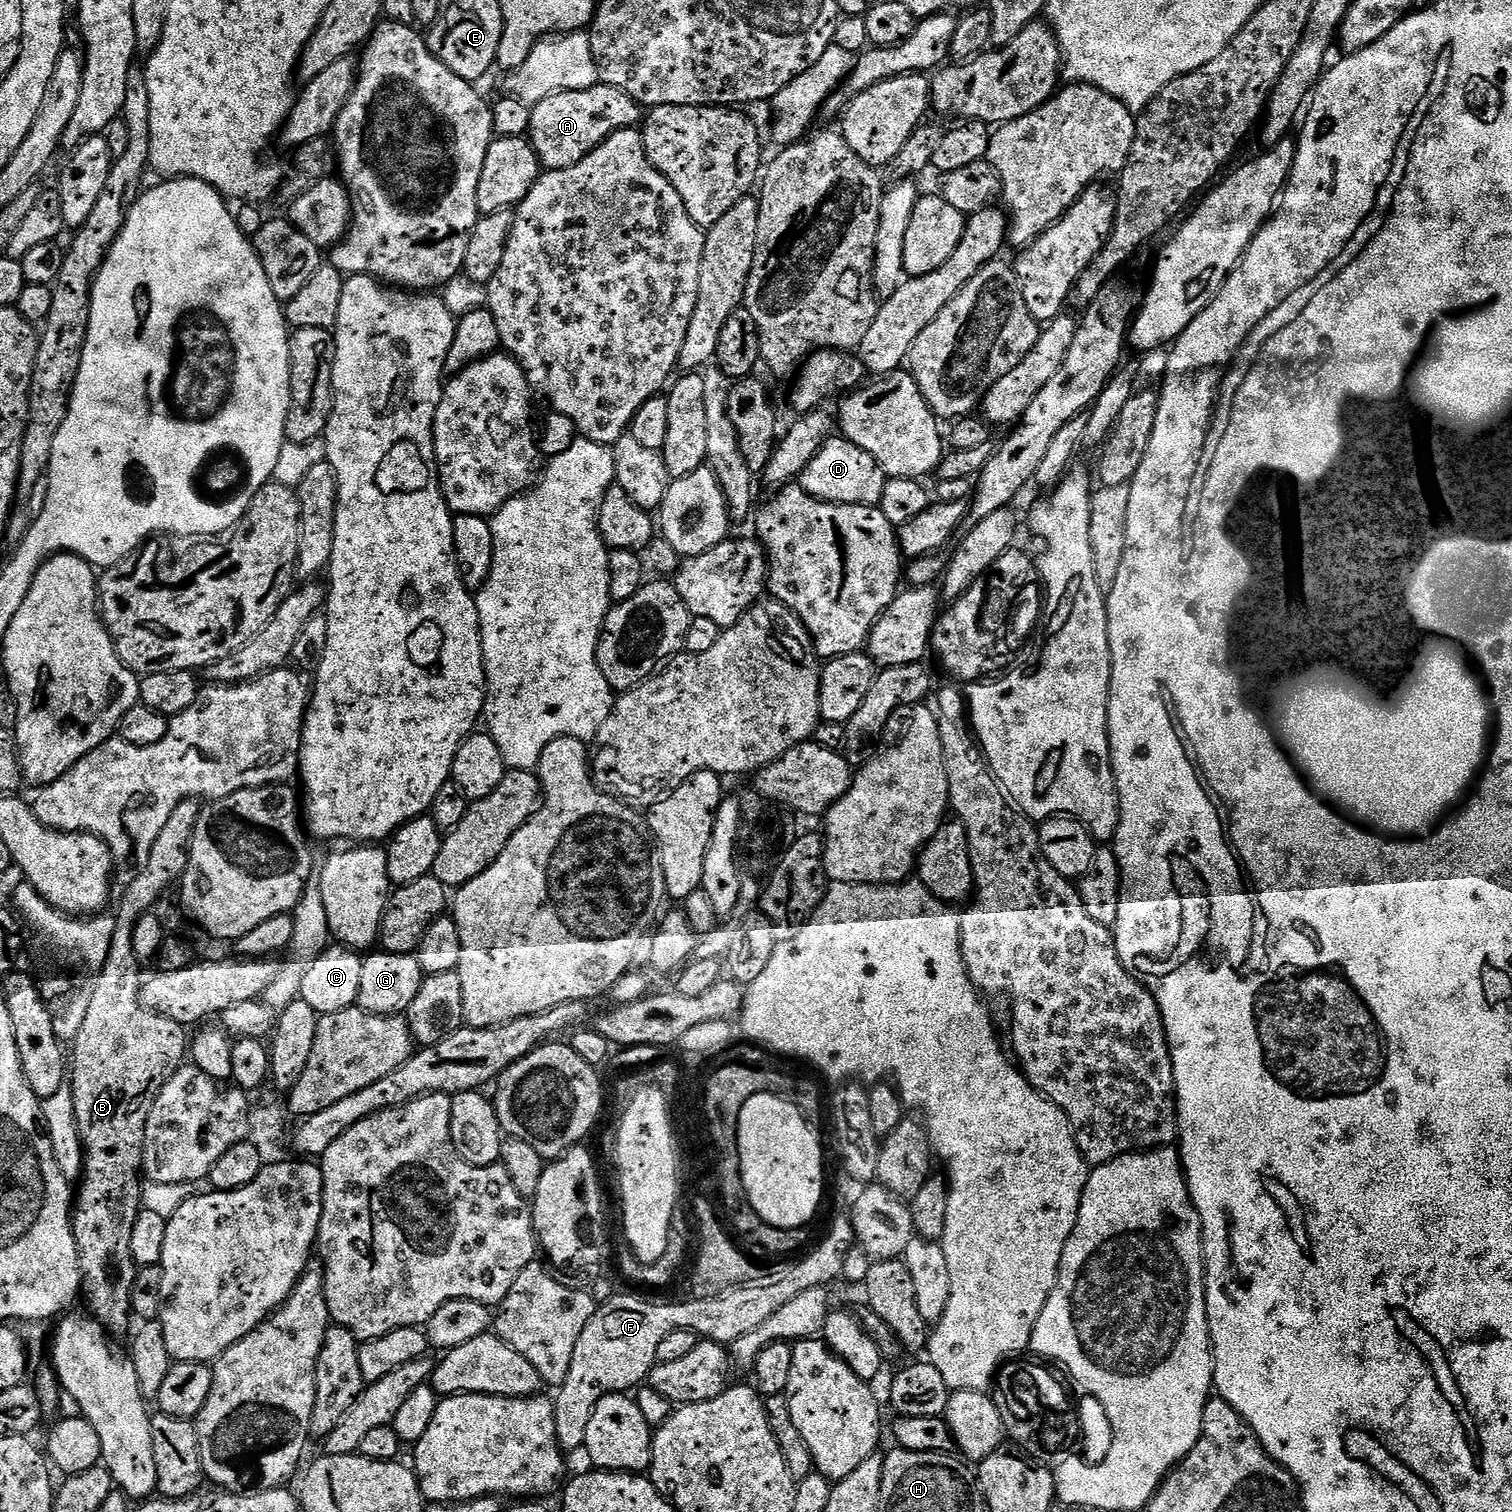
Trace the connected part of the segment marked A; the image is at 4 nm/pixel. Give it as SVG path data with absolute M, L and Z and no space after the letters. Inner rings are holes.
M597 82L586 90L555 92L542 102L531 105L530 126L526 139L534 146L541 165L547 171L566 170L603 140L623 128L636 128L642 120L642 106L622 90Z

